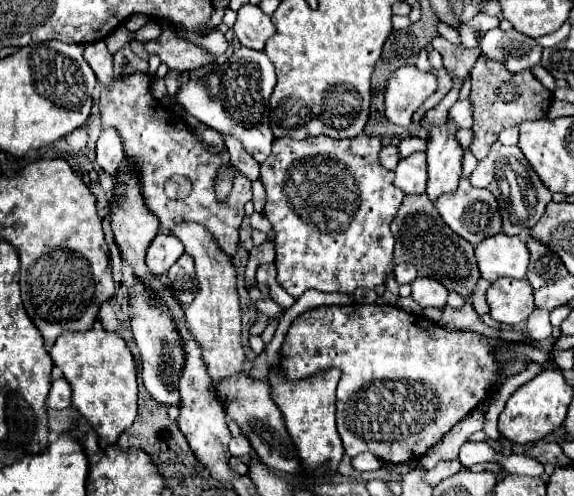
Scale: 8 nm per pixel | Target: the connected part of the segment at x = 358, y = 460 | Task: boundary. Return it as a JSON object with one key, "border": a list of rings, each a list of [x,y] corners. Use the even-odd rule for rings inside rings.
{"border":[[[362,453],[362,455],[356,455],[352,459],[352,467],[356,471],[376,471],[382,467],[382,461],[372,453]]]}

